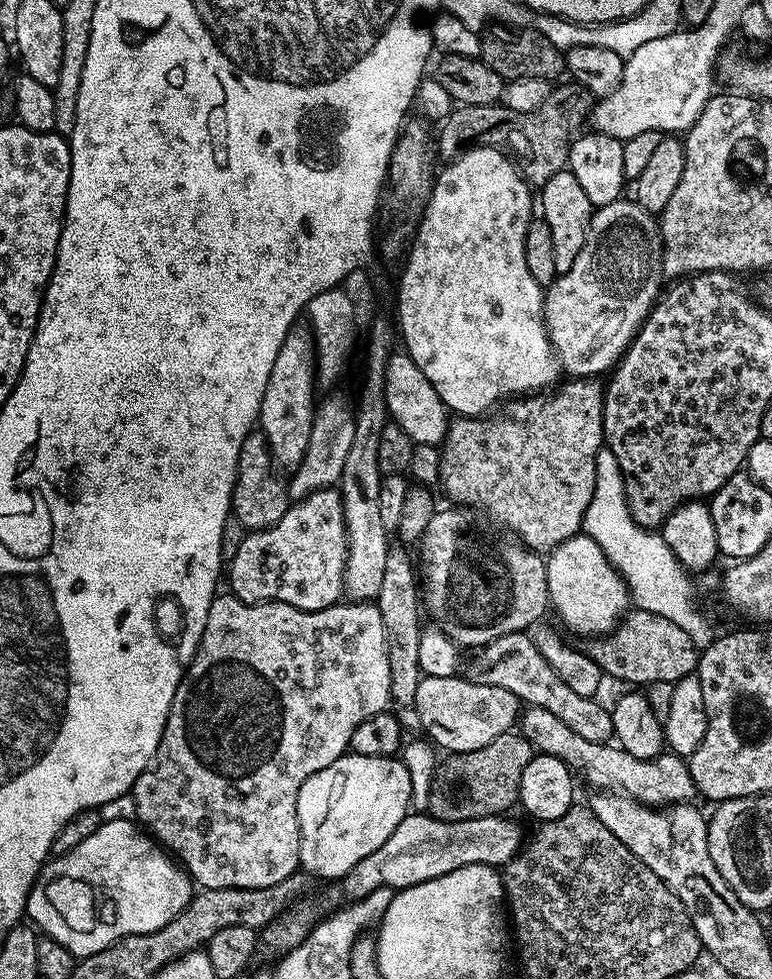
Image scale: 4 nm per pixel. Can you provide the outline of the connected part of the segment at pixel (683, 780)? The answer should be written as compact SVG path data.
M531 706L521 711L518 732L532 743L537 753L565 760L577 777L584 776L586 783L593 784L593 789L631 796L633 800L653 806L675 806L697 799L698 793L688 769L688 761L683 756L661 754L649 760L634 758L634 754L615 743L595 744L582 738L582 734L574 734L574 730L570 730L562 718L550 714L550 710Z

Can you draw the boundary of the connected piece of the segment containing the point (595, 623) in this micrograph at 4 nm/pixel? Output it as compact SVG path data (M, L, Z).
M583 532L567 539L553 548L546 560L548 599L553 611L558 612L563 622L572 630L594 638L607 635L619 624L621 618L629 611L631 595L628 586L619 572L602 552L602 548Z

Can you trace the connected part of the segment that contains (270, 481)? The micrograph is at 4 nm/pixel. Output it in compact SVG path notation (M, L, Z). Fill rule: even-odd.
M259 430L248 433L248 437L242 442L242 450L238 454L236 463L236 481L232 487L231 515L242 522L245 530L259 530L274 526L282 514L290 506L287 483L282 479L281 473L272 462L272 454L268 449L268 439Z

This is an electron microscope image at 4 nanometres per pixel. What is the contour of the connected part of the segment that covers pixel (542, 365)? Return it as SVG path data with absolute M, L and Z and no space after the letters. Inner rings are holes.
M473 146L461 152L457 159L445 163L443 166L444 169L441 167L435 173L435 179L432 181L432 193L422 208L424 217L420 220L420 229L416 228L414 232L416 241L412 240L410 244L410 256L412 252L414 259L428 260L428 264L412 264L400 276L398 332L409 358L430 380L430 385L434 386L434 390L441 396L448 412L460 418L482 416L491 413L497 405L509 398L520 398L525 394L536 394L541 390L551 389L561 379L559 376L562 376L562 369L548 337L548 325L544 323L545 289L538 282L534 282L534 274L530 274L530 270L526 267L526 230L528 223L534 219L533 189L528 181L520 175L517 165L496 146Z

